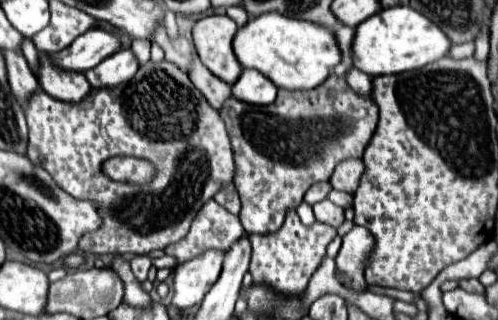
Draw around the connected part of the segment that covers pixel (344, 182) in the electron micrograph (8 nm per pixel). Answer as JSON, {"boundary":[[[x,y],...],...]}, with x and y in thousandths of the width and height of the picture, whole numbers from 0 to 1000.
{"boundary":[[[699,497],[695,509],[679,509],[679,522],[671,528],[671,547],[667,547],[663,572],[679,597],[711,603],[719,591],[723,559],[727,559],[727,534],[731,534],[727,497]]]}

